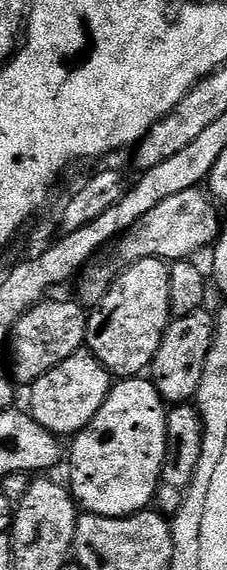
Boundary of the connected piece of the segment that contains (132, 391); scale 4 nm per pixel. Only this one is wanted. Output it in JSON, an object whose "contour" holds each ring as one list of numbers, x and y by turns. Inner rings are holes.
{"contour":[[150,377,124,378,112,385,105,404,69,446,69,489,80,511,124,518,154,503,167,455,167,411]]}

